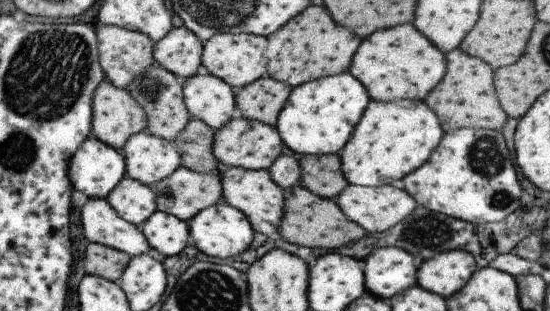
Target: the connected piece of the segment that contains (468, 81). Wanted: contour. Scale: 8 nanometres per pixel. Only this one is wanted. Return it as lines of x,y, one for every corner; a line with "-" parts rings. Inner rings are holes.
454,49
444,53
446,61
445,75
434,89
426,94
424,103
436,114
443,132
457,130
457,128
491,129
501,130
506,119
506,114
501,110
494,90
494,70
478,57
468,56
460,49

